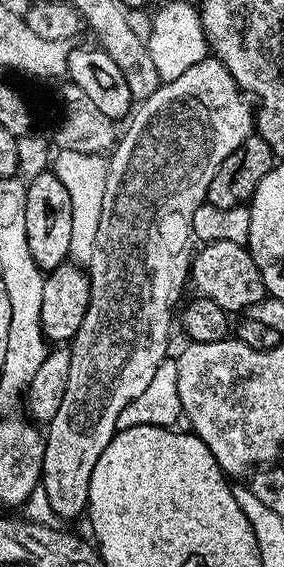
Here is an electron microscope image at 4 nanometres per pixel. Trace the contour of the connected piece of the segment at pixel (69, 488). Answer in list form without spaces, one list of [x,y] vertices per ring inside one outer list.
[[[208,58],[197,62],[197,66],[189,66],[185,74],[180,74],[178,78],[173,78],[160,83],[159,88],[149,98],[145,98],[134,109],[130,117],[127,129],[122,129],[117,143],[107,160],[107,177],[105,178],[105,199],[101,201],[101,222],[97,226],[97,246],[93,250],[93,262],[89,266],[89,277],[91,289],[89,290],[88,310],[85,312],[84,321],[81,322],[80,329],[77,330],[74,339],[70,341],[71,361],[69,362],[69,382],[65,382],[65,398],[61,398],[61,406],[57,406],[57,414],[46,425],[45,458],[43,459],[43,478],[41,486],[45,490],[45,498],[49,498],[49,506],[53,506],[53,514],[60,520],[75,520],[82,517],[87,511],[87,499],[89,498],[89,478],[93,478],[93,466],[97,466],[97,458],[105,446],[115,436],[117,431],[117,414],[133,402],[133,398],[149,387],[149,381],[153,379],[153,374],[161,362],[168,359],[167,339],[171,336],[171,320],[173,324],[173,313],[176,311],[175,302],[183,290],[183,283],[186,285],[191,271],[191,261],[193,259],[192,249],[187,249],[187,243],[193,240],[193,214],[204,204],[207,198],[207,187],[209,182],[213,182],[213,174],[217,174],[217,166],[245,142],[253,134],[255,126],[255,112],[249,105],[248,97],[240,92],[233,74],[219,60]]]

